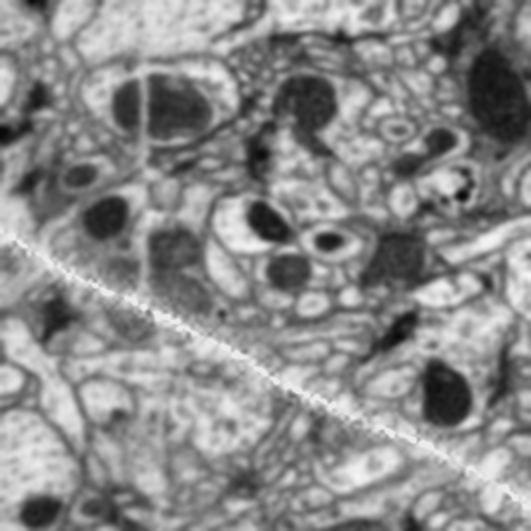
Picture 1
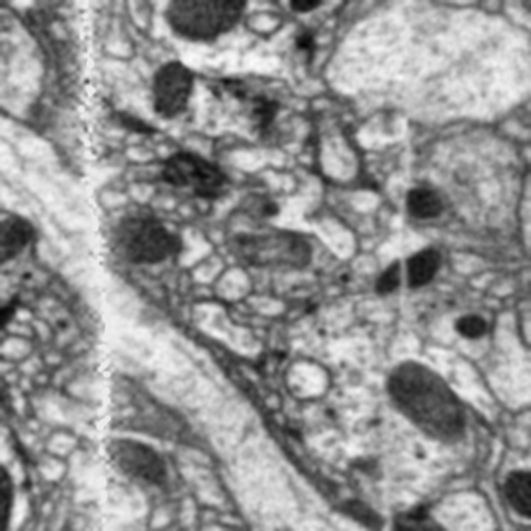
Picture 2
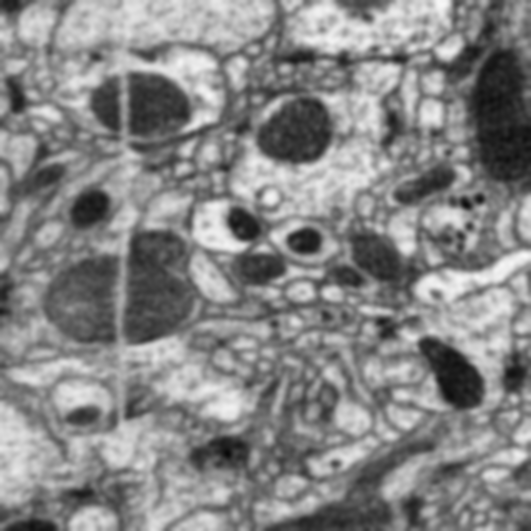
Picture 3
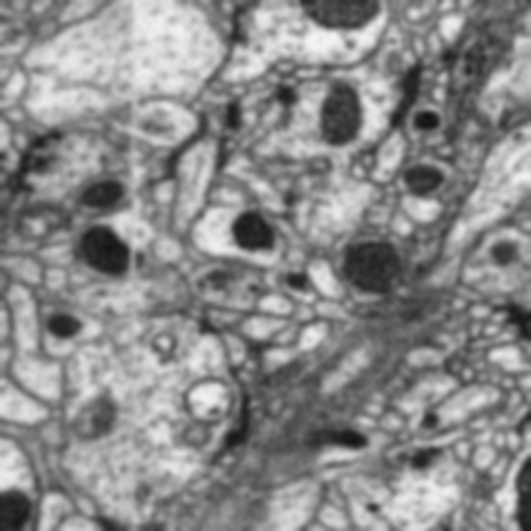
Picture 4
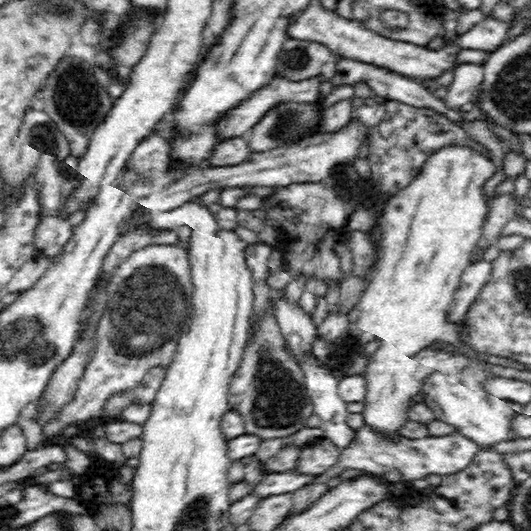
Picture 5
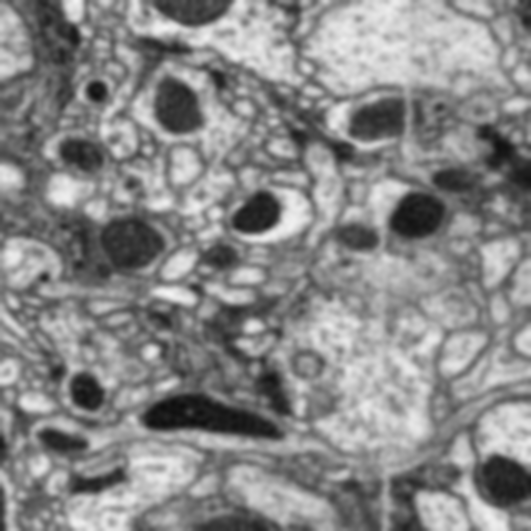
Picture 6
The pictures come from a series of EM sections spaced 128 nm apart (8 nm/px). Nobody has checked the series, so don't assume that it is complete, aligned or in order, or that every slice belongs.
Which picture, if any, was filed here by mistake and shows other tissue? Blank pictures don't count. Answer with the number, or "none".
5

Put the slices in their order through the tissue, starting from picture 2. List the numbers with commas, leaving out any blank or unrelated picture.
2, 4, 6, 1, 3

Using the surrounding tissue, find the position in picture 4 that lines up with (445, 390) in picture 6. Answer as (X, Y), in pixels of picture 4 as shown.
(65, 422)

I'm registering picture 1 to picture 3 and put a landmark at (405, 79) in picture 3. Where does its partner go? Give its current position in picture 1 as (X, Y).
(399, 53)

